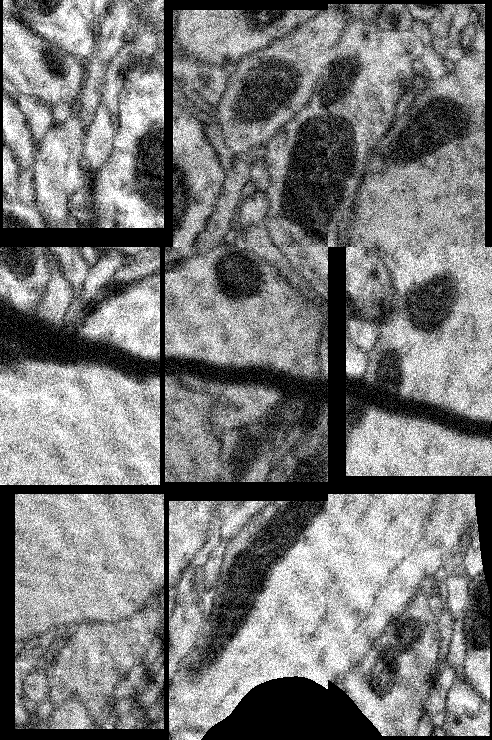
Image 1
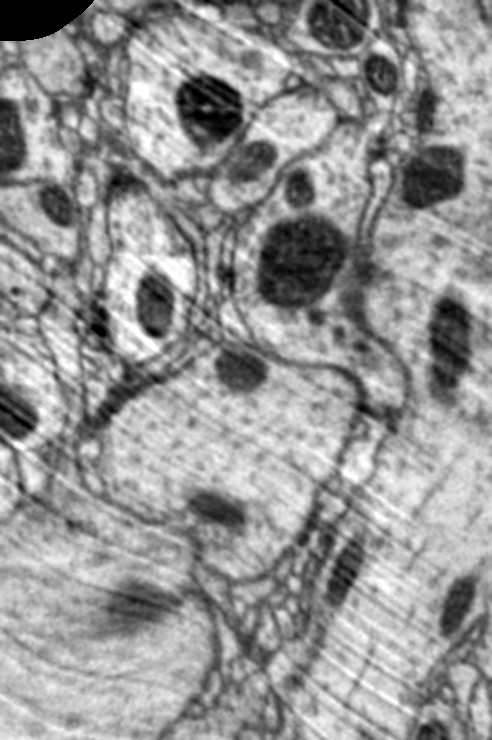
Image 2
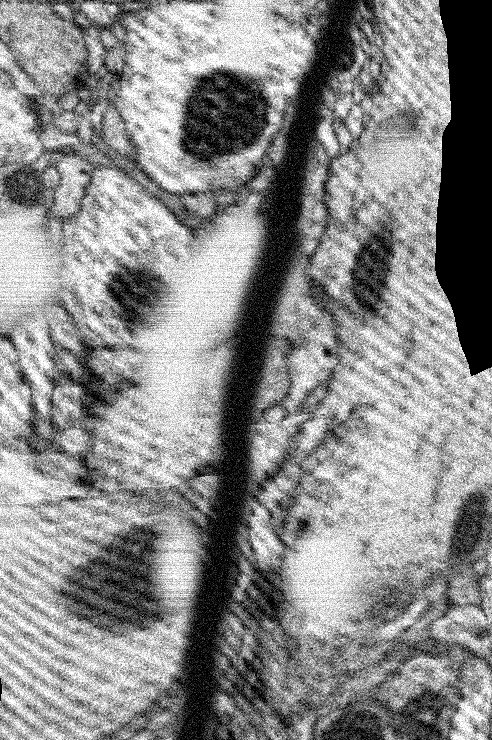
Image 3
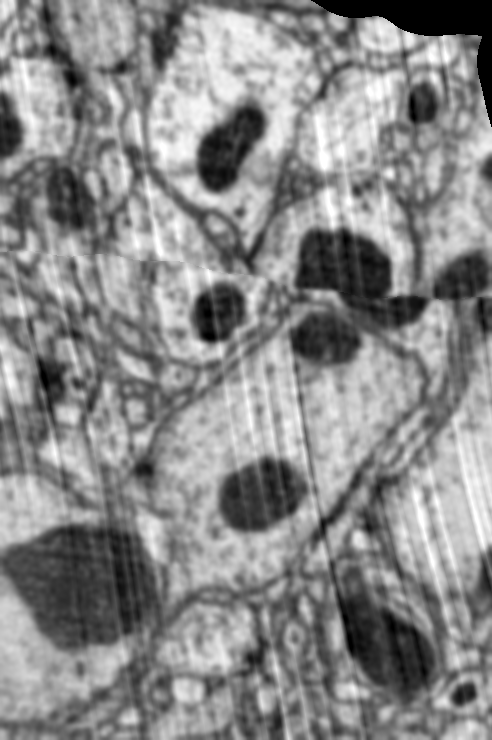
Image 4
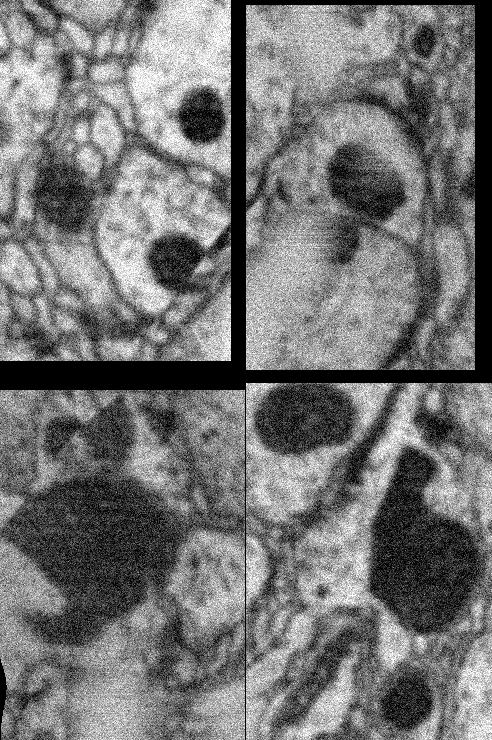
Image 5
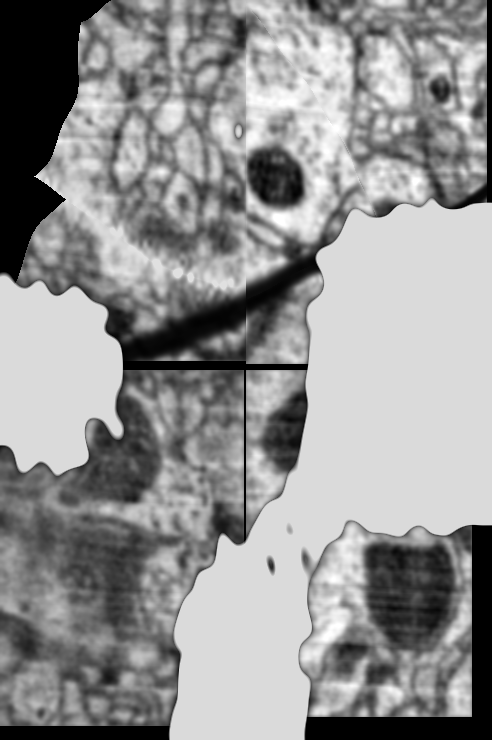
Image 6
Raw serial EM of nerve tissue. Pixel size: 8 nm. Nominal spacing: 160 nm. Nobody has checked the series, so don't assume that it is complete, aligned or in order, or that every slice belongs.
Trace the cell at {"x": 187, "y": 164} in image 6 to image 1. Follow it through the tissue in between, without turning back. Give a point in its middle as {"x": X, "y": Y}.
{"x": 101, "y": 138}

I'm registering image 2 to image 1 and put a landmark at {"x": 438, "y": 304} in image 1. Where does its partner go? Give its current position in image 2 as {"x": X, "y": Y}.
{"x": 442, "y": 389}

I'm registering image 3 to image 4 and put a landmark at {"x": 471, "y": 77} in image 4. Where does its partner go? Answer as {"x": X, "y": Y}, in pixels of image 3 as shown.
{"x": 376, "y": 38}

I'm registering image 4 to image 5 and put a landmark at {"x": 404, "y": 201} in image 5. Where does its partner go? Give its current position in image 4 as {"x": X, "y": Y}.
{"x": 391, "y": 285}

